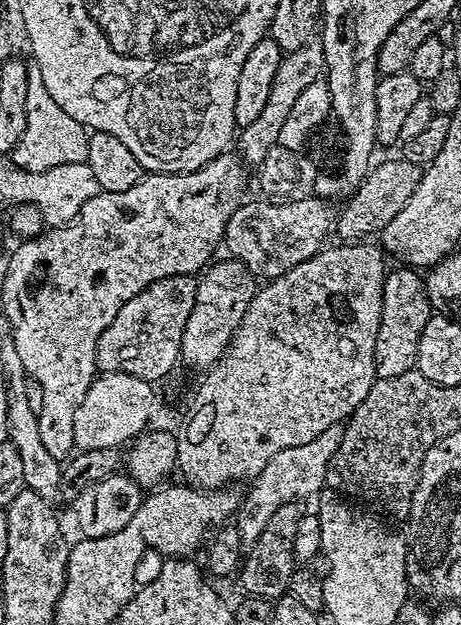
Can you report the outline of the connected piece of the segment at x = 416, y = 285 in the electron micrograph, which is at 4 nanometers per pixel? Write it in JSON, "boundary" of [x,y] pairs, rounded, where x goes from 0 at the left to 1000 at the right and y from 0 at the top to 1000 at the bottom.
{"boundary":[[[896,427],[859,429],[863,430],[857,435],[852,430],[837,438],[824,496],[824,528],[816,534],[811,598],[822,608],[859,605],[859,598],[900,594],[911,560],[911,534],[920,534],[920,522],[928,522],[937,504],[922,446]]]}

